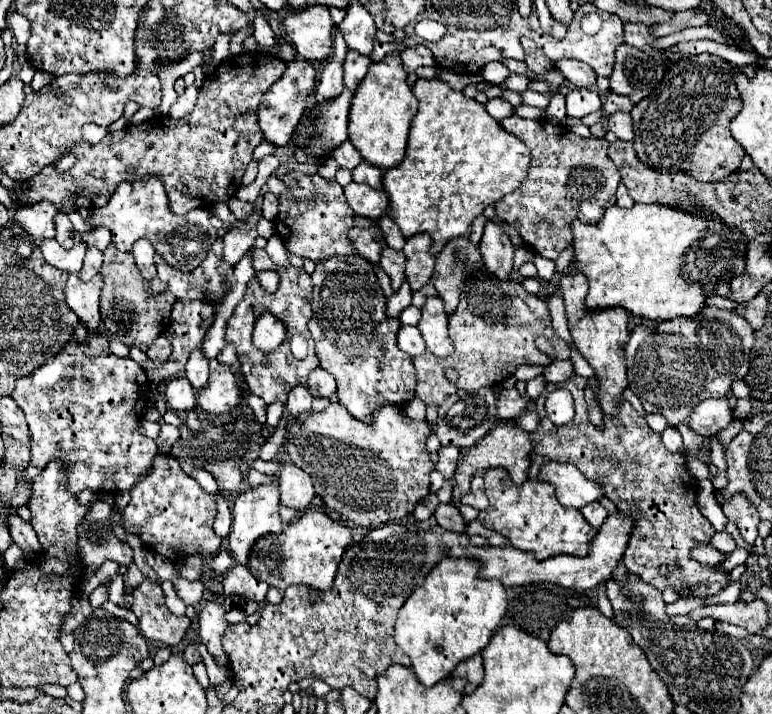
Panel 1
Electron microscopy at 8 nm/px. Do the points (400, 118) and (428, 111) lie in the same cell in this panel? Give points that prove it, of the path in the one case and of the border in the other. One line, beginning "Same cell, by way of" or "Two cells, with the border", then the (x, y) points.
Two cells, with the border (384, 171), (394, 168), (405, 157), (411, 120), (415, 117), (418, 110), (418, 100), (414, 97), (412, 88)

